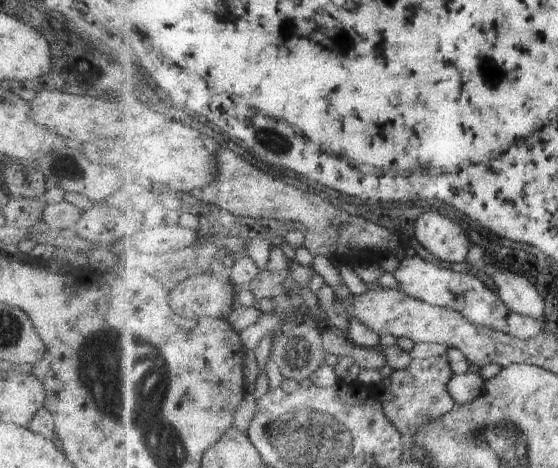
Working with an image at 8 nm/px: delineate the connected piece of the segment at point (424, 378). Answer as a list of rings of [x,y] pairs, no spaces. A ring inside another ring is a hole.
[[[439,352],[434,357],[416,358],[408,368],[395,370],[380,384],[380,396],[388,418],[396,424],[408,442],[416,438],[424,424],[442,422],[458,406],[450,394],[449,384],[452,378],[454,370],[450,356]]]

